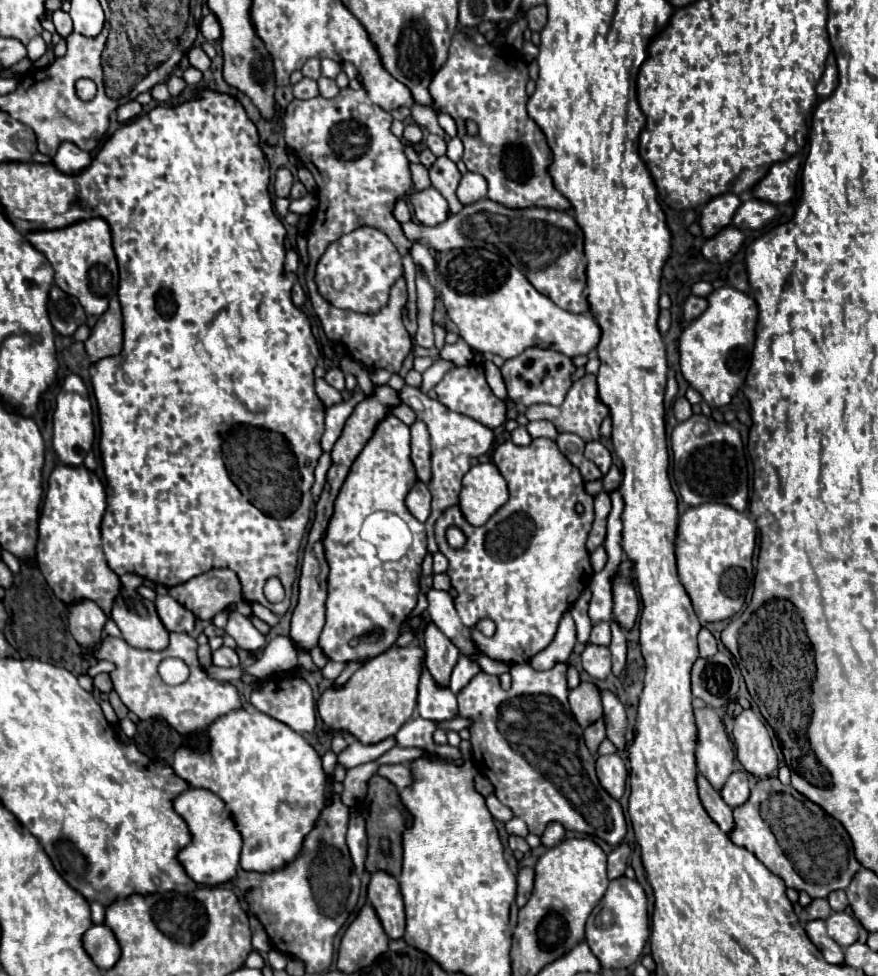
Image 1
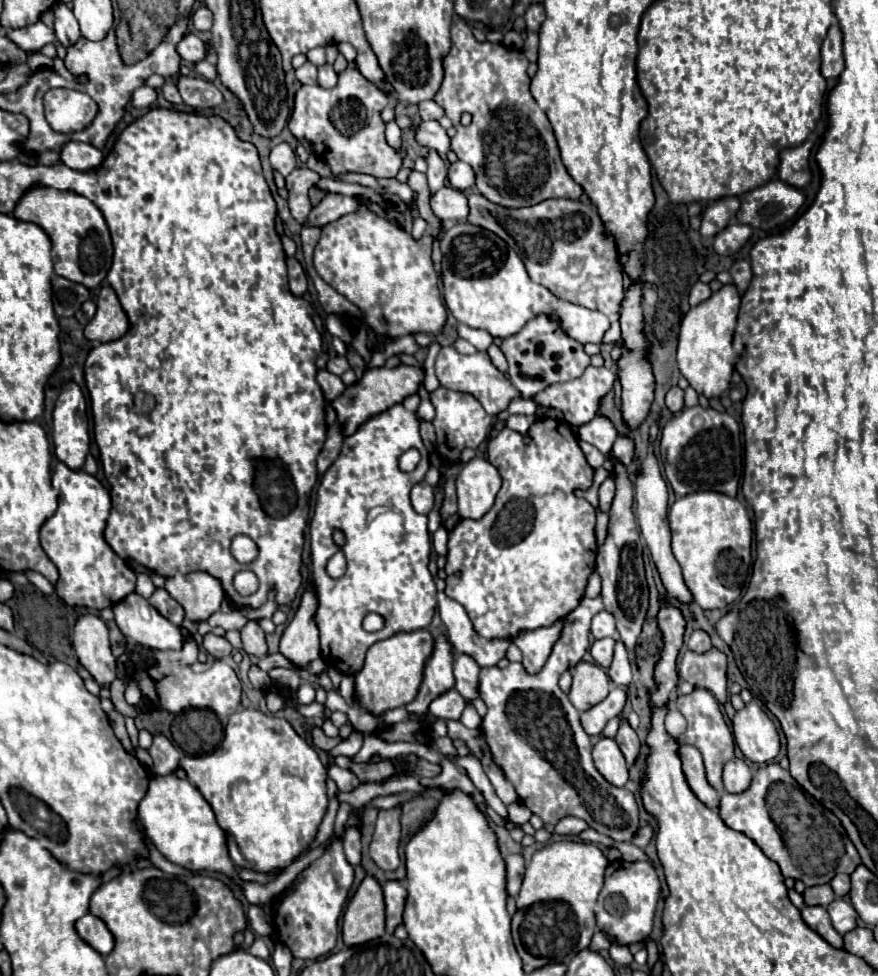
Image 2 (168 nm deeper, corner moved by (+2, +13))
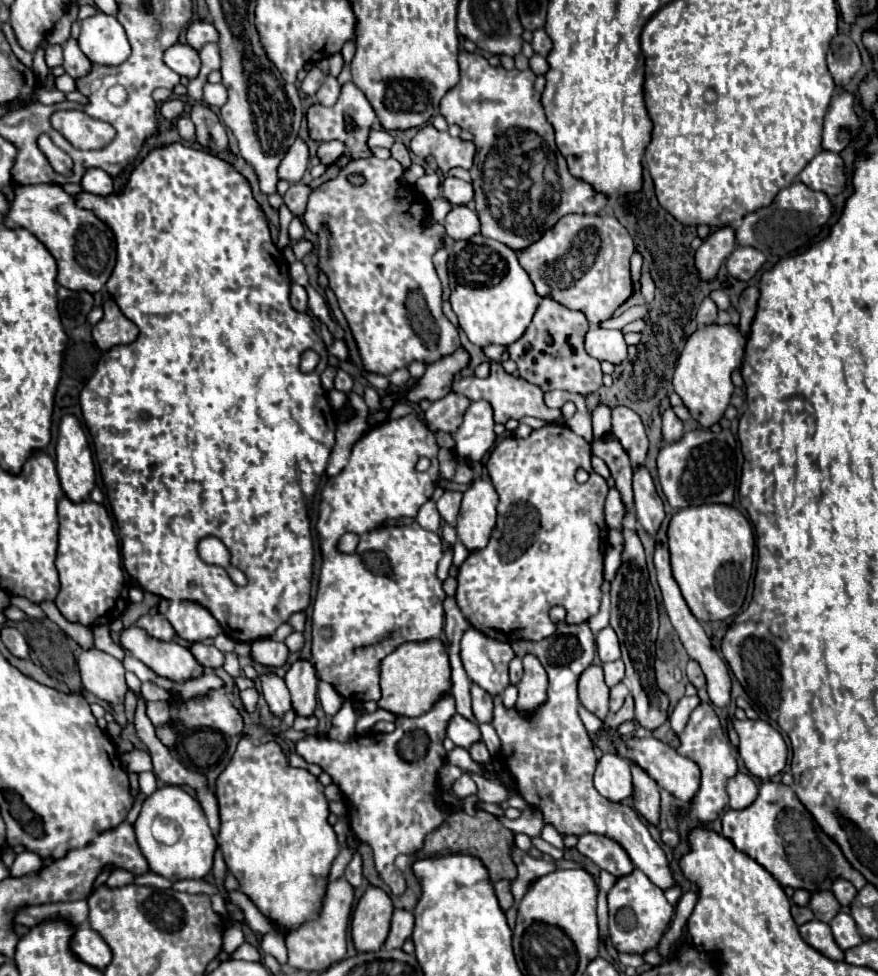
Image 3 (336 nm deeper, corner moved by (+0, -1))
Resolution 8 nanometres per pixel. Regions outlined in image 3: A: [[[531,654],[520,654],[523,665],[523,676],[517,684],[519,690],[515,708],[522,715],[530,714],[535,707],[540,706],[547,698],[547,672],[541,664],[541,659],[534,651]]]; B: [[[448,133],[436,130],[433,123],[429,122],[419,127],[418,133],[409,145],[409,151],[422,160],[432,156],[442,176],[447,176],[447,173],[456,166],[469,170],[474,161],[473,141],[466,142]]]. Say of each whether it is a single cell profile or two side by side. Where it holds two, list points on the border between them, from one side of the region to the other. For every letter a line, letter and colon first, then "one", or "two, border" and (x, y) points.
A: one
B: one

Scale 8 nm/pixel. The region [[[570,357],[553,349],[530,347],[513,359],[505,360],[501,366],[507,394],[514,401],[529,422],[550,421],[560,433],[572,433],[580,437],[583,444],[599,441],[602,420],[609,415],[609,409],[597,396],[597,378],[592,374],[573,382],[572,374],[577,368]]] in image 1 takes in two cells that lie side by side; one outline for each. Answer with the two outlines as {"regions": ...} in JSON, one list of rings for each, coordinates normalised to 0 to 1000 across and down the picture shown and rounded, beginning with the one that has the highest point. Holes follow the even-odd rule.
{"regions":[[[[604,356],[590,366],[575,369],[574,374],[571,375],[571,384],[579,407],[595,420],[609,414],[639,415],[645,402],[653,394],[650,385],[657,376],[651,372],[649,366],[634,362],[630,358],[616,358],[616,356]]],[[[666,383],[665,386],[653,391],[649,399],[645,402],[642,412],[637,416],[623,414],[603,415],[596,419],[596,425],[599,426],[603,432],[621,430],[626,431],[638,444],[651,444],[661,448],[664,455],[672,452],[682,452],[682,445],[686,430],[694,425],[694,419],[682,411],[680,406],[680,387],[674,383]]]]}

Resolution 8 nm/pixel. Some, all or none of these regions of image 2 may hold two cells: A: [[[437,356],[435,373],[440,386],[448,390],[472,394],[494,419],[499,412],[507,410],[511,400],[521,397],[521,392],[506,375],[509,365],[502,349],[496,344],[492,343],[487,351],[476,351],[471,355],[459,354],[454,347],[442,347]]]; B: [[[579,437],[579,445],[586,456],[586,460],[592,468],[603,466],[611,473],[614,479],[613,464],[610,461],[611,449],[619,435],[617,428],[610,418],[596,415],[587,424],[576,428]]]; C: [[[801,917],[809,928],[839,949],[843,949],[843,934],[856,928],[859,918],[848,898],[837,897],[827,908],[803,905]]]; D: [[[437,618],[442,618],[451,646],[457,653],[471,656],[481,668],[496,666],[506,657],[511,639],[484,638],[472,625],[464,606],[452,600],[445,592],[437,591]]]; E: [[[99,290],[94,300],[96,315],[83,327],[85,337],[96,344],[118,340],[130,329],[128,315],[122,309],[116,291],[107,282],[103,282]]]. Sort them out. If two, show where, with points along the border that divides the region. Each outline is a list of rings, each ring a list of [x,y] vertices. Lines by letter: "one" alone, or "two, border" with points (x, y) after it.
A: two, border (487, 351), (489, 359), (505, 374)
B: two, border (579, 440), (584, 439), (588, 441), (603, 455), (603, 465)
C: two, border (827, 908), (826, 911), (831, 925), (842, 935)
D: one
E: one

